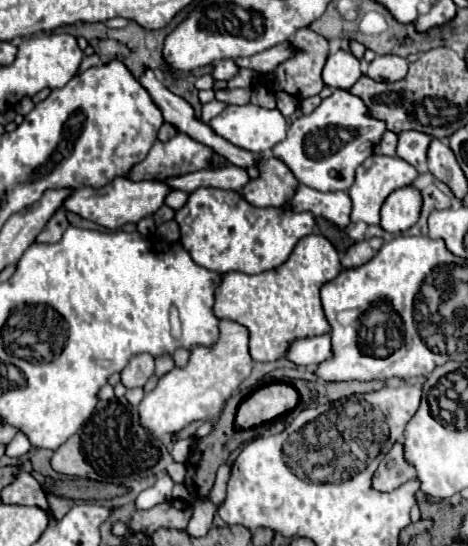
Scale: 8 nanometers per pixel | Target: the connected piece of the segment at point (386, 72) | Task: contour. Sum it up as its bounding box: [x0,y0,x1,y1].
[367,56,409,82]

